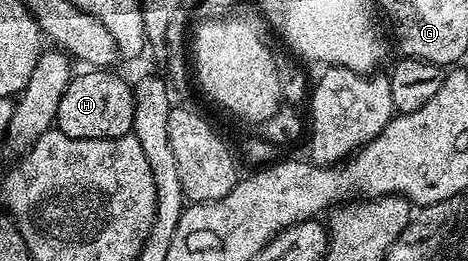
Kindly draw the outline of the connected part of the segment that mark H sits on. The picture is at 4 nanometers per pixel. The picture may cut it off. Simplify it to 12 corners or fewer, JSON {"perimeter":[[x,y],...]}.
{"perimeter":[[93,69],[70,80],[55,128],[75,139],[130,136],[133,85]]}

